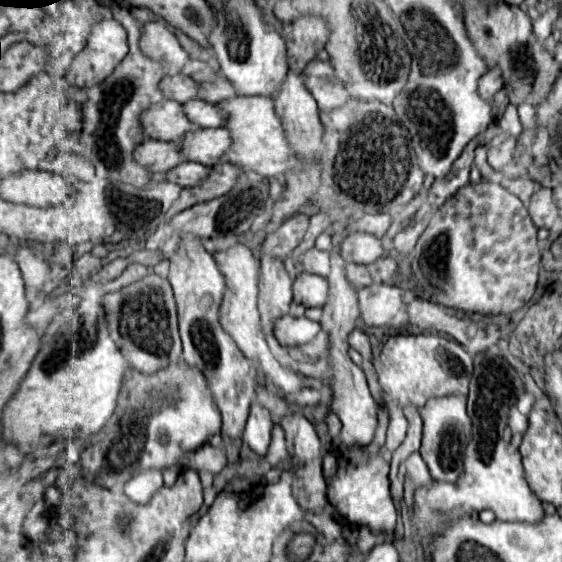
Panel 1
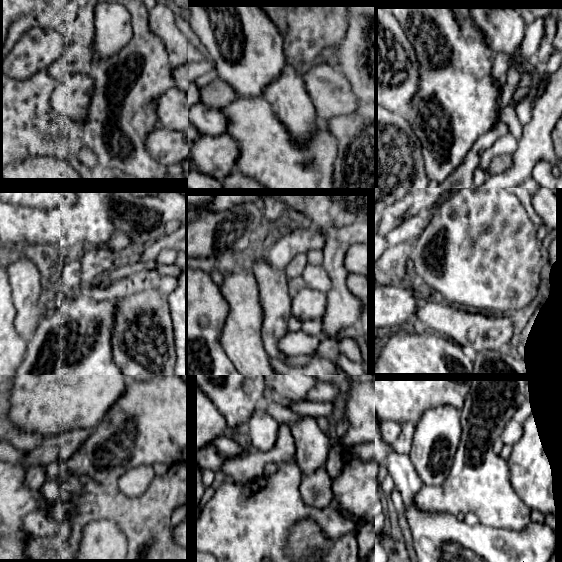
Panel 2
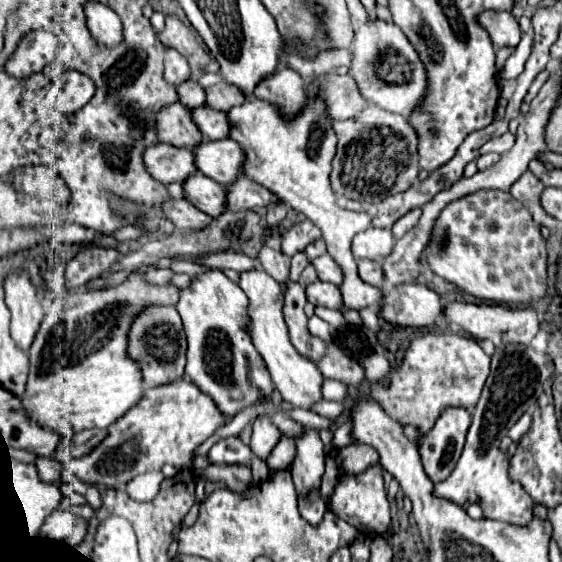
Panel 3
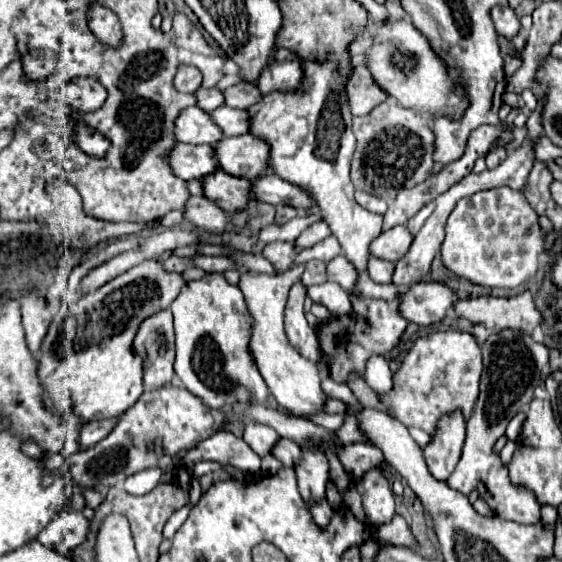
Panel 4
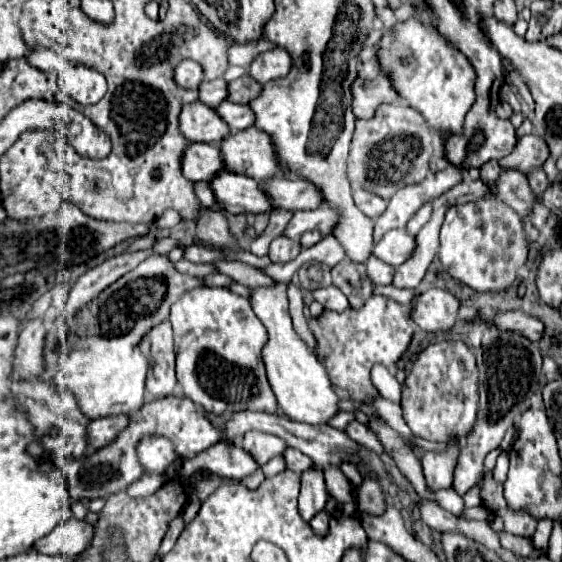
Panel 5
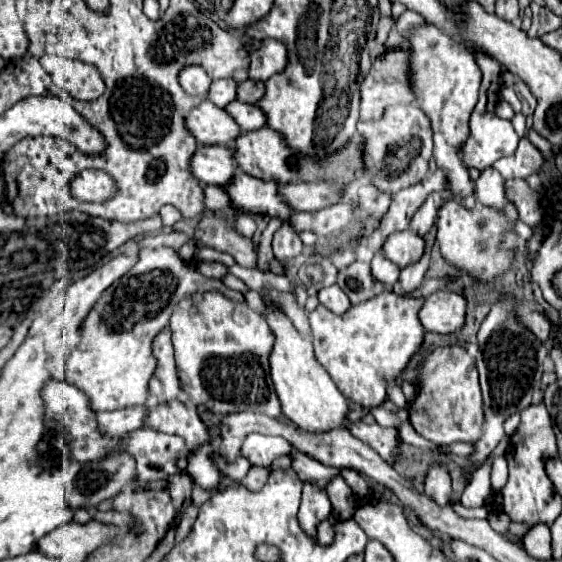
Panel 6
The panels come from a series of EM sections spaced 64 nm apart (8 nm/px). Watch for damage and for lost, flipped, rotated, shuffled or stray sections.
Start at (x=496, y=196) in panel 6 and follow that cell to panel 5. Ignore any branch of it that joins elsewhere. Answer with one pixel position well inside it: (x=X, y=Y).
(x=490, y=172)

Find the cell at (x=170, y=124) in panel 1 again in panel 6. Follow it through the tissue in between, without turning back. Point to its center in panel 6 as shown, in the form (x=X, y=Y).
(x=211, y=126)

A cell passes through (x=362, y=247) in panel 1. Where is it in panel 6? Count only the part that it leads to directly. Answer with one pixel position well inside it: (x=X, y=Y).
(x=405, y=247)

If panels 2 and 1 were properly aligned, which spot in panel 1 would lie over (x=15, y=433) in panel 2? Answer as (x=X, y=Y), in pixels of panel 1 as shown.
(x=24, y=436)

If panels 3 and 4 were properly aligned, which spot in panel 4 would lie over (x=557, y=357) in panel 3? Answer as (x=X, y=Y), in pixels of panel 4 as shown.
(x=551, y=350)

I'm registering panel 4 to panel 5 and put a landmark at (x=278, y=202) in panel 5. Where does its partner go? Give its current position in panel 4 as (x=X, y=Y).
(x=282, y=203)

